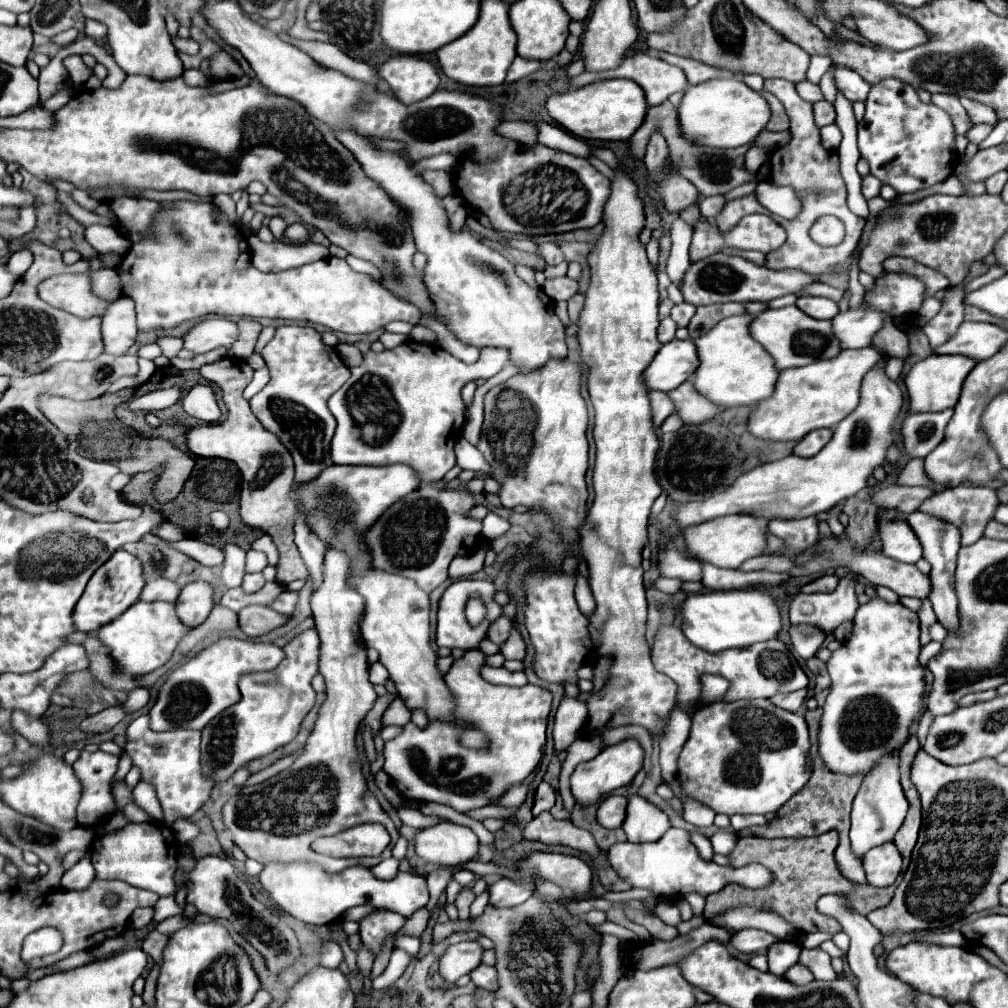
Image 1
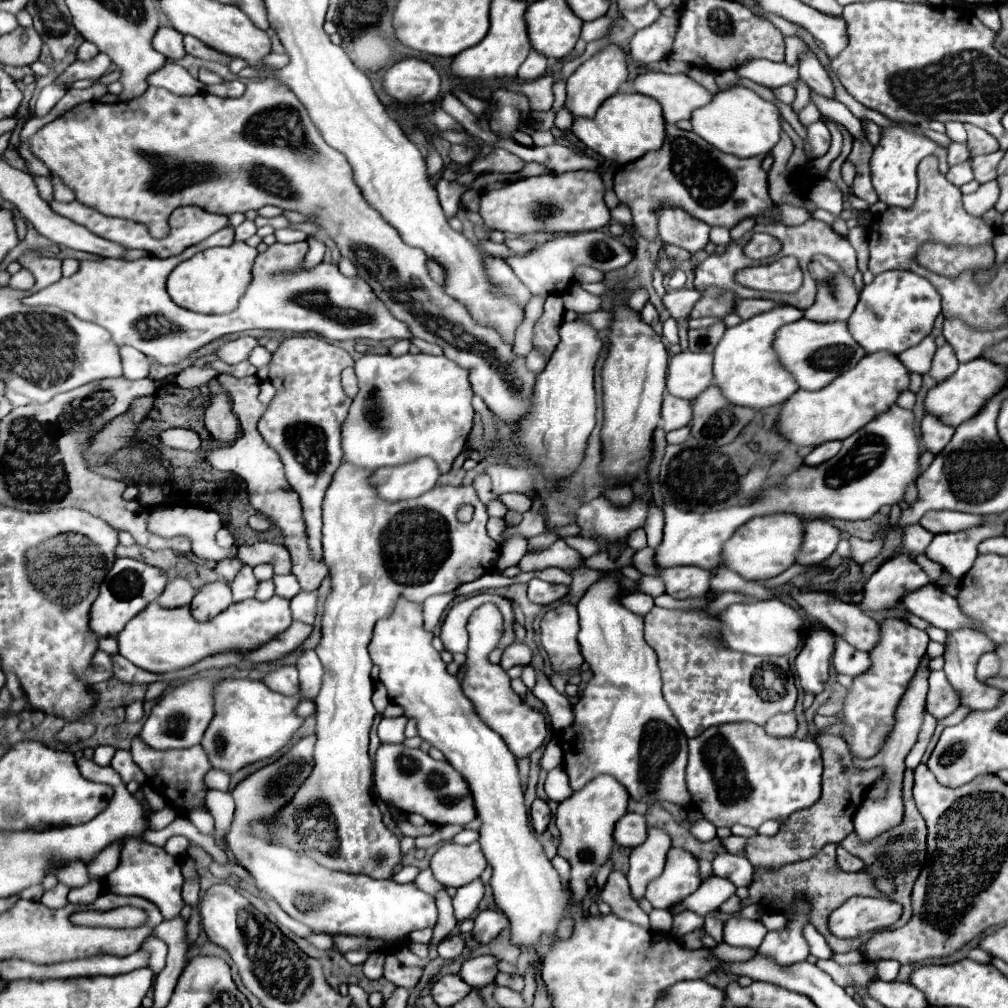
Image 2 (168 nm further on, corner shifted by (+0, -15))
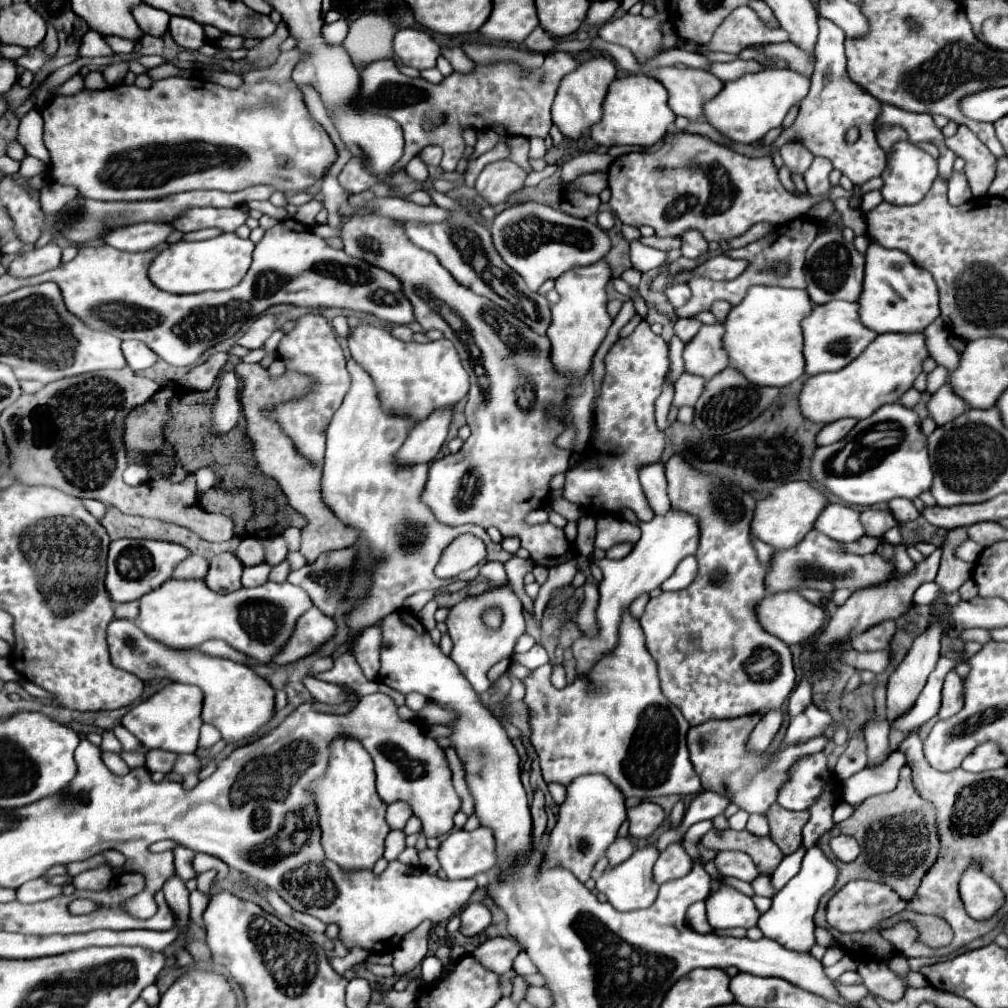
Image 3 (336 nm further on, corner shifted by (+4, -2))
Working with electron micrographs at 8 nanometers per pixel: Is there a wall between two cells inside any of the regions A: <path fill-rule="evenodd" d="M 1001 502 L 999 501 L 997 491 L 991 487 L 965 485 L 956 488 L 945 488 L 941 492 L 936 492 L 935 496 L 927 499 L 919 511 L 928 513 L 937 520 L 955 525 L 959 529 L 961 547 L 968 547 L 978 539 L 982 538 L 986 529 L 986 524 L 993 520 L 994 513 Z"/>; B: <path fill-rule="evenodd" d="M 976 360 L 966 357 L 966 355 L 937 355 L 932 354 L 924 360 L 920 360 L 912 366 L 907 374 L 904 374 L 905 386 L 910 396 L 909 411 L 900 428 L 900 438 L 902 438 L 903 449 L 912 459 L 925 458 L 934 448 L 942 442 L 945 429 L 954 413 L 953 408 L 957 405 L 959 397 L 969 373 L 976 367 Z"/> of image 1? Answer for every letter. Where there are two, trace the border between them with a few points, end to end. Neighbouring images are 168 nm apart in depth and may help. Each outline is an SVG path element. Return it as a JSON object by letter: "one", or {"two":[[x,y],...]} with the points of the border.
{"A":"one","B":{"two":[[952,408],[931,411],[910,413]]}}

